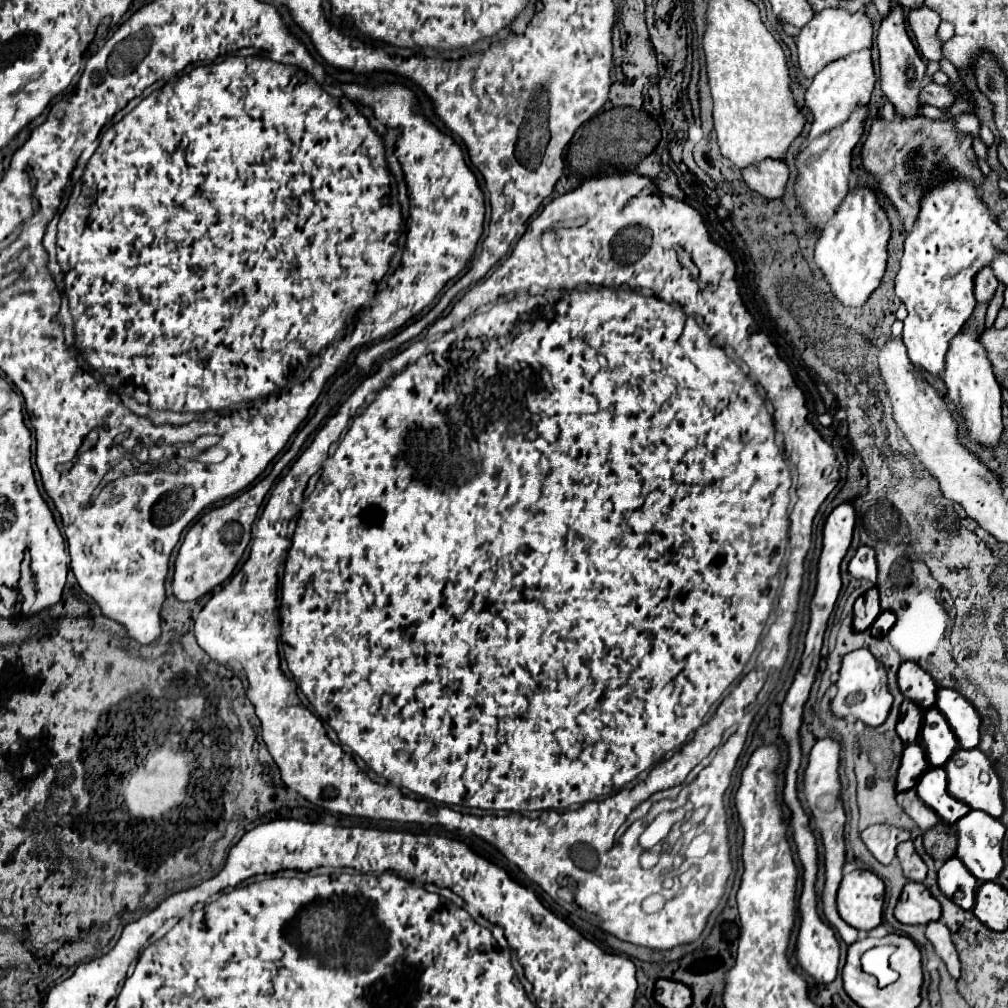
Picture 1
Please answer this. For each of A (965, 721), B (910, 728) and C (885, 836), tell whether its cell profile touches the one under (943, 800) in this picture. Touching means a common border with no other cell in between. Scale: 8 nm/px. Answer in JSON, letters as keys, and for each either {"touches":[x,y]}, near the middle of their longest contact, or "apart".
{"A":"apart","B":"apart","C":"apart"}

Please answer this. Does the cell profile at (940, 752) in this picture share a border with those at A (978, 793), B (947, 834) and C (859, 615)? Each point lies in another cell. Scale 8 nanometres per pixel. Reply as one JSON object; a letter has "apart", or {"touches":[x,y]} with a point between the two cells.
{"A":{"touches":[951,756]},"B":"apart","C":"apart"}

